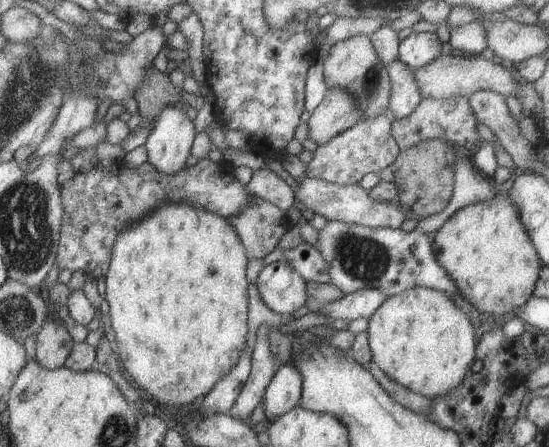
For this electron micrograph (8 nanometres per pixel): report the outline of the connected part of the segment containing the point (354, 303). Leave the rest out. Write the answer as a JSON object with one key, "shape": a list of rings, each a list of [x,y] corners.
{"shape":[[[375,288],[362,289],[344,294],[341,299],[321,306],[317,313],[331,319],[352,320],[361,316],[368,318],[375,313],[385,298],[386,295]]]}

